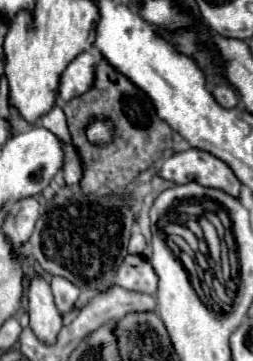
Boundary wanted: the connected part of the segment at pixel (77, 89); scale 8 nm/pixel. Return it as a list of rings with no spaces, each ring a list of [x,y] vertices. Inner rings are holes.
[[[89,52],[79,54],[61,74],[57,96],[63,102],[69,102],[71,98],[85,94],[93,84],[93,68],[95,68],[95,58]]]

